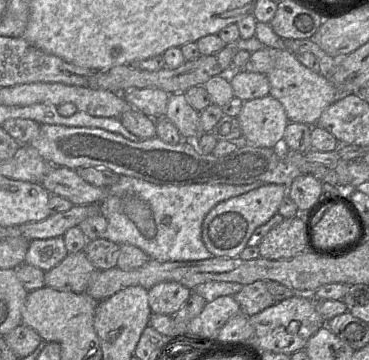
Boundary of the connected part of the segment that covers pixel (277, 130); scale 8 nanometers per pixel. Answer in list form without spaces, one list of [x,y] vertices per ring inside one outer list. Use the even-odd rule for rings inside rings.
[[[273,96],[244,101],[237,119],[242,130],[243,143],[265,148],[283,145],[289,120],[284,106]]]

